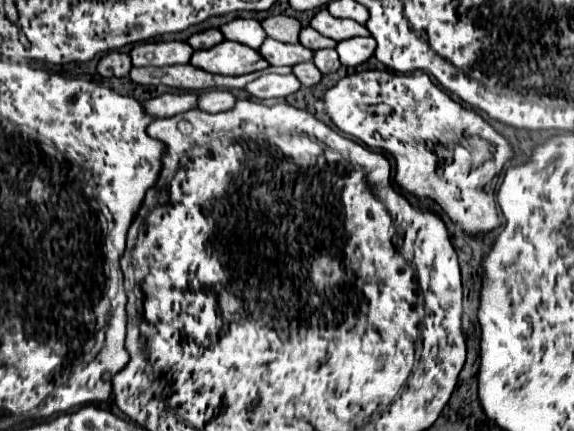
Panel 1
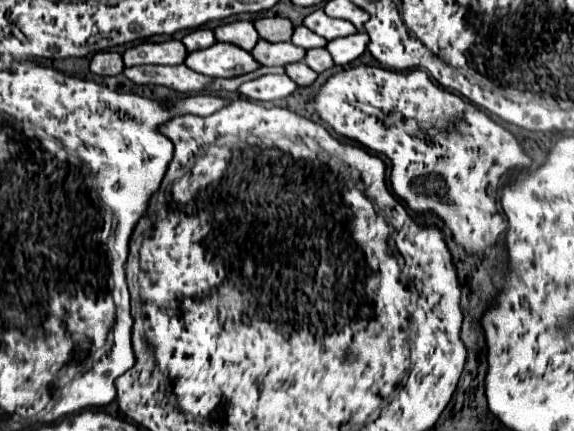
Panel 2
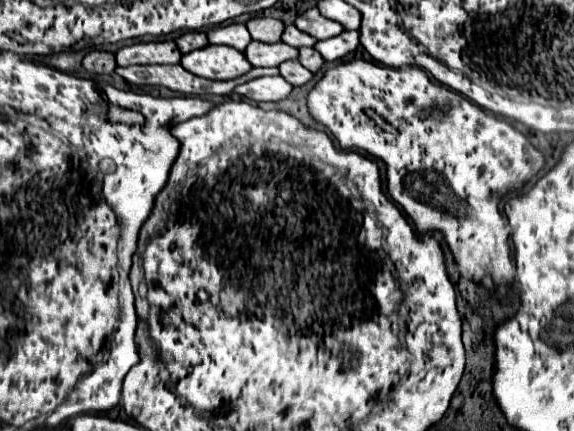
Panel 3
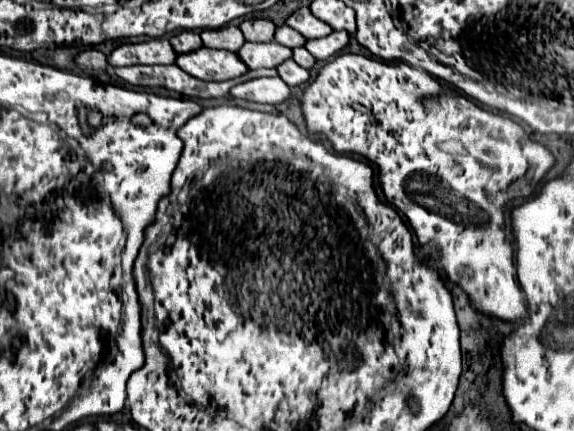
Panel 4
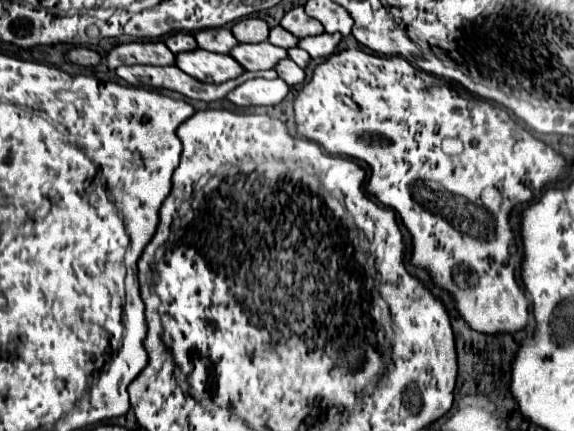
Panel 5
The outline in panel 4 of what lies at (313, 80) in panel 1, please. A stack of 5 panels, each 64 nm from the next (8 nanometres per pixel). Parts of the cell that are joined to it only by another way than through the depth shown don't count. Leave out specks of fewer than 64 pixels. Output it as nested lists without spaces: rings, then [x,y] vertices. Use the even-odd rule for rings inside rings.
[[[286,60],[286,62],[282,62],[276,70],[278,70],[278,76],[280,76],[280,78],[282,78],[288,86],[298,86],[298,84],[304,84],[304,82],[310,78],[308,70],[300,68],[294,60]]]

